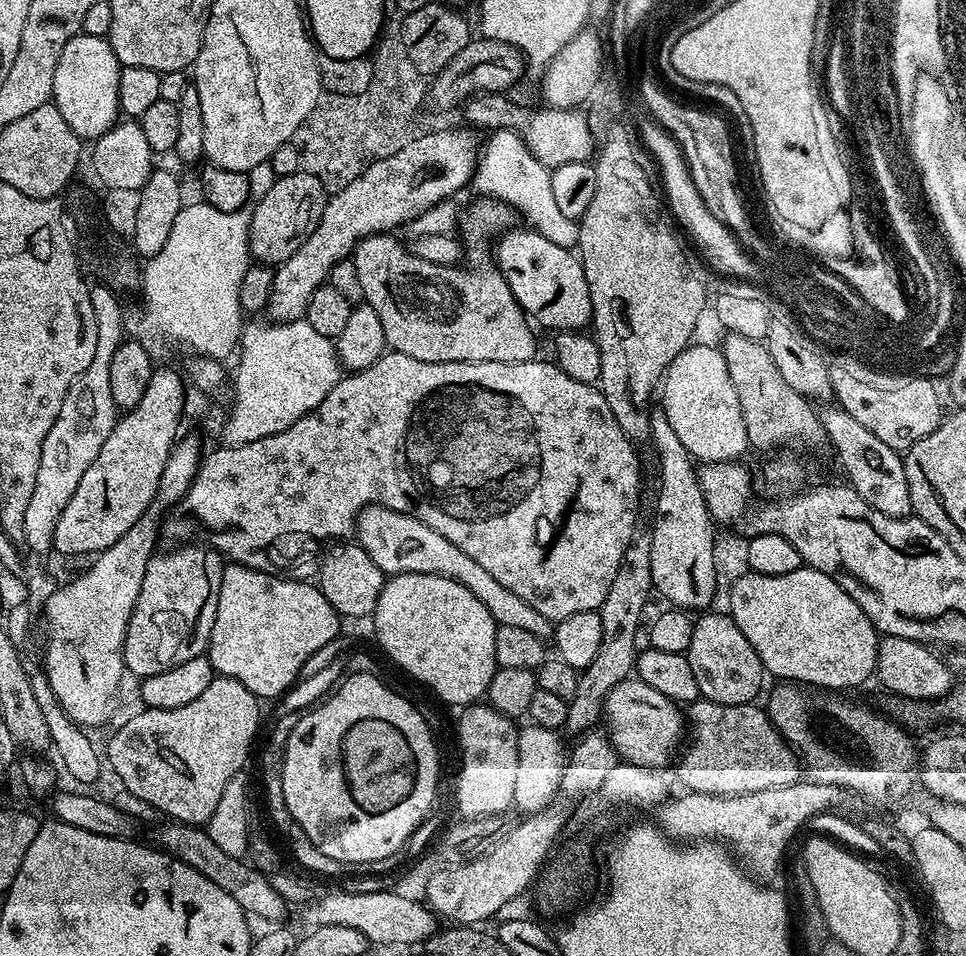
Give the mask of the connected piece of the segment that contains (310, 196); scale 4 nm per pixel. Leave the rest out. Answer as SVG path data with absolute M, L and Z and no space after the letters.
M298 171L289 176L277 176L274 186L270 186L270 190L266 190L266 194L258 197L255 201L256 209L251 209L250 212L248 251L251 259L267 266L279 266L282 262L286 262L286 258L290 258L290 254L294 254L294 250L298 250L298 246L302 246L302 242L306 242L306 238L314 230L314 226L318 226L318 218L322 218L325 199L326 191L322 182L308 173Z

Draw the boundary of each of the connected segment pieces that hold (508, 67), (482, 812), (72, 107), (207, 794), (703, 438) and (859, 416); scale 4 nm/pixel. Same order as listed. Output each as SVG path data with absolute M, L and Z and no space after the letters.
M472 38L442 71L436 73L430 84L430 93L438 107L456 110L473 96L507 93L507 88L514 87L525 72L524 53L514 46L497 40Z
M477 702L471 706L465 707L460 716L460 725L457 726L456 732L460 735L460 752L464 755L464 765L460 768L460 781L456 784L456 804L460 807L460 816L464 818L475 818L485 816L499 816L506 813L507 808L513 807L512 799L514 798L514 786L518 783L518 728L509 717L503 716L497 708L493 708L484 702Z
M79 35L70 38L62 49L62 58L58 58L58 70L54 70L54 90L52 91L51 103L55 104L58 114L66 118L66 126L74 130L81 141L94 142L102 134L111 130L112 125L117 123L121 115L120 103L118 102L118 78L122 65L103 36Z
M217 675L198 698L184 706L144 708L137 716L130 717L108 740L107 767L108 764L112 767L113 774L134 799L165 812L165 817L183 824L207 825L222 798L222 790L226 790L226 782L241 775L240 767L252 752L252 743L260 728L260 704L258 697L246 690L242 682Z
M693 343L682 350L674 362L670 362L662 381L664 404L662 411L674 426L682 446L697 461L713 464L730 460L739 461L750 445L746 426L742 422L742 410L734 382L730 382L730 370L726 370L726 358L719 347Z
M848 356L828 360L832 395L835 403L844 408L850 418L862 422L862 426L866 426L874 438L886 442L886 446L891 448L906 450L940 425L940 396L931 379L922 376L891 379L873 375L868 371L867 364L856 360Z

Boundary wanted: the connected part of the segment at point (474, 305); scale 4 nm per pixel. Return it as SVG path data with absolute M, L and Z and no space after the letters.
M476 198L472 205L468 208L468 213L463 213L462 228L464 224L464 236L462 235L462 244L466 249L466 260L468 256L468 268L460 268L461 266L453 266L451 264L435 264L429 260L421 260L419 258L411 258L412 260L396 260L396 240L392 234L377 234L368 236L365 240L360 241L356 246L355 252L352 253L350 259L354 262L354 266L358 270L358 279L362 281L362 286L358 289L363 303L374 306L374 314L378 314L379 321L382 322L382 334L384 335L384 343L391 351L401 352L410 358L418 358L418 362L434 362L435 364L445 364L446 362L458 362L459 364L473 364L474 362L506 362L513 364L514 362L526 362L527 360L537 359L536 352L536 336L532 333L533 325L530 323L529 317L520 308L519 302L514 298L514 294L510 290L510 286L506 282L506 278L496 267L494 263L493 253L490 251L490 241L499 237L501 234L509 231L517 223L517 213L508 204L502 203L500 200L491 198Z

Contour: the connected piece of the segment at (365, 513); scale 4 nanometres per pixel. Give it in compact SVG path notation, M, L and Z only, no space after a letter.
M365 504L356 518L355 539L378 562L378 566L388 576L397 576L403 572L434 572L439 576L449 576L464 586L474 598L478 598L490 610L499 626L518 626L522 630L530 630L530 634L541 638L553 635L553 621L548 620L530 602L518 598L514 590L506 590L498 578L493 578L483 566L478 566L470 554L458 550L454 542L442 538L438 530L430 530L430 526L423 524L418 516L411 516L393 508L383 508L380 504Z

